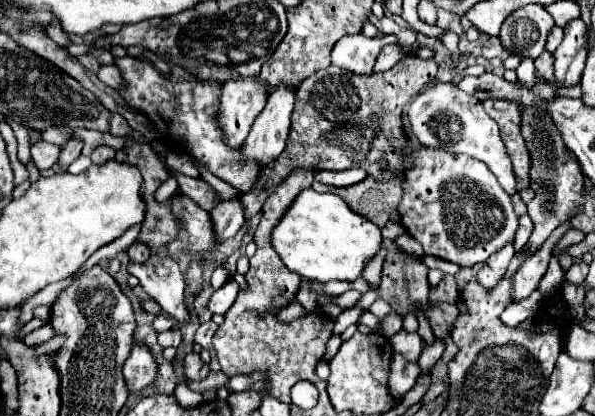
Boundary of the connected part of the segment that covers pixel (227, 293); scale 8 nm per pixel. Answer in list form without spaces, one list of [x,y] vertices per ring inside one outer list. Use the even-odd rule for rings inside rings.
[[[231,278],[223,288],[215,290],[213,296],[211,296],[211,300],[209,300],[209,310],[211,310],[211,314],[225,314],[225,312],[233,306],[235,296],[239,294],[237,288],[239,288],[239,284]]]

